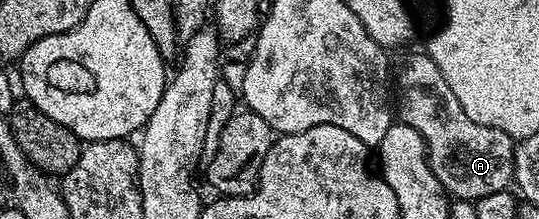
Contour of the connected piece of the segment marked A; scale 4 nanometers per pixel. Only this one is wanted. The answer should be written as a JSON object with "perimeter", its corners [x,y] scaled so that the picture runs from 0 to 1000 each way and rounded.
{"perimeter":[[[783,237],[764,260],[740,329],[737,315],[731,374],[737,393],[731,429],[737,543],[779,603],[790,658],[790,726],[801,767],[801,795],[816,826],[833,900],[848,918],[881,922],[898,895],[941,863],[952,836],[955,635],[924,584],[883,566],[866,530],[831,365],[824,361],[824,338],[792,242]]]}

